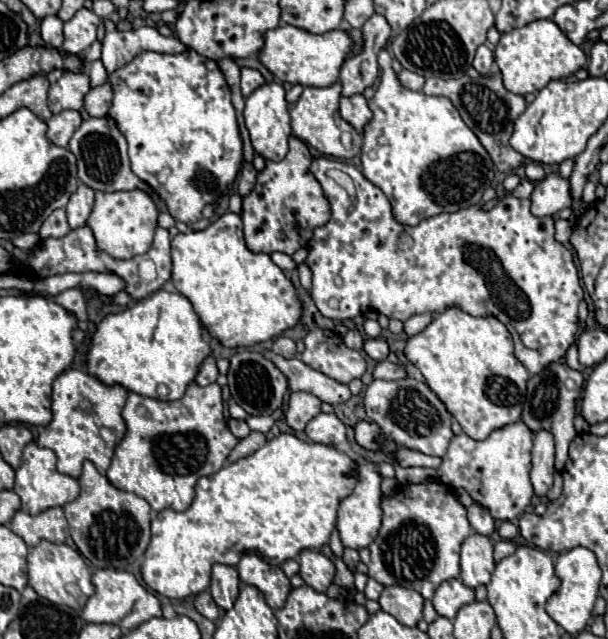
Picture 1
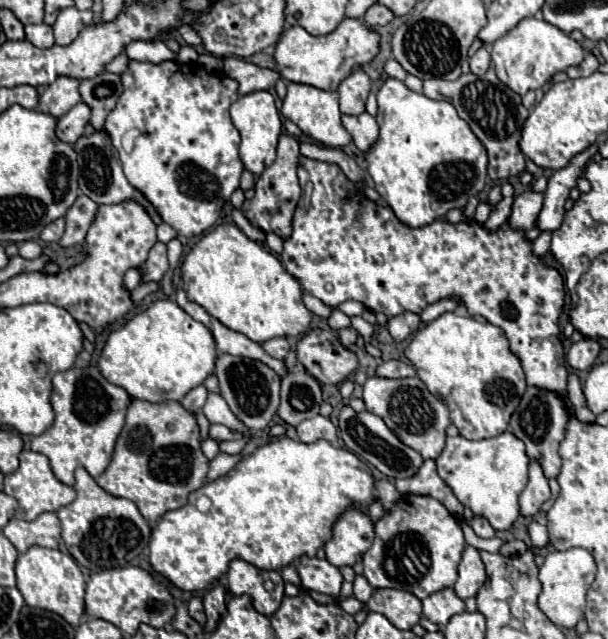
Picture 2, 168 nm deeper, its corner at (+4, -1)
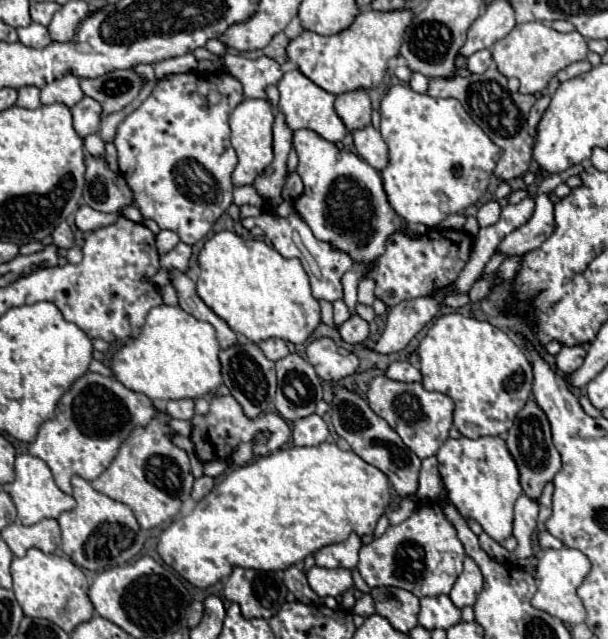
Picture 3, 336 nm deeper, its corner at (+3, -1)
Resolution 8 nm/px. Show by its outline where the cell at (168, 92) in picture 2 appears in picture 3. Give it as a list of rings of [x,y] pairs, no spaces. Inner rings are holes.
[[[229,73],[169,75],[155,87],[151,97],[147,97],[143,105],[117,127],[113,145],[119,155],[119,171],[133,191],[135,205],[141,209],[145,219],[153,219],[159,229],[175,231],[187,245],[203,239],[233,201],[231,173],[237,165],[237,155],[229,141],[229,115],[243,99],[243,85],[239,85],[239,81]],[[211,89],[221,93],[217,105],[207,103],[207,93]]]

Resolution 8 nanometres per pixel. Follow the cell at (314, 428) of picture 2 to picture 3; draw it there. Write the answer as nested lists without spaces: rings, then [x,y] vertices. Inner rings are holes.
[[[309,415],[293,425],[293,443],[295,445],[319,445],[329,437],[329,429],[319,415]]]

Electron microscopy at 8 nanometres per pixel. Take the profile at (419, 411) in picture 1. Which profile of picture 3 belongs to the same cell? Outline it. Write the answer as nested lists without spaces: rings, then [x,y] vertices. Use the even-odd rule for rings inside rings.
[[[379,375],[369,385],[367,401],[369,407],[399,433],[403,443],[415,451],[419,459],[435,455],[437,449],[449,439],[453,401],[443,393],[431,393],[421,383],[399,383],[385,375]]]

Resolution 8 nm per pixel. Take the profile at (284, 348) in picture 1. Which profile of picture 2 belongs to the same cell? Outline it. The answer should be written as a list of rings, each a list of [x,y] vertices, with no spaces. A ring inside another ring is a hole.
[[[284,337],[264,341],[264,343],[262,343],[262,347],[264,347],[264,351],[266,351],[266,353],[270,353],[270,355],[272,355],[272,357],[276,357],[276,359],[284,359],[284,357],[288,355],[288,351],[290,351],[290,345],[288,345],[288,341],[286,341]]]

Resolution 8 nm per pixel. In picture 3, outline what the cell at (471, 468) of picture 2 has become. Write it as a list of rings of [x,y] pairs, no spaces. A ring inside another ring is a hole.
[[[501,437],[447,439],[437,451],[437,461],[447,497],[459,509],[459,513],[477,521],[481,529],[497,543],[509,539],[513,505],[523,489],[519,485],[517,465],[509,455],[505,441]]]

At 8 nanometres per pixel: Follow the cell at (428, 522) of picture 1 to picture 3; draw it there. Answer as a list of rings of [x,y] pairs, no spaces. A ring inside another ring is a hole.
[[[427,503],[407,521],[389,527],[379,539],[373,539],[369,545],[361,547],[357,569],[369,587],[391,585],[407,589],[417,597],[425,597],[449,593],[463,559],[465,549],[457,539],[453,525],[445,519],[437,503]]]

